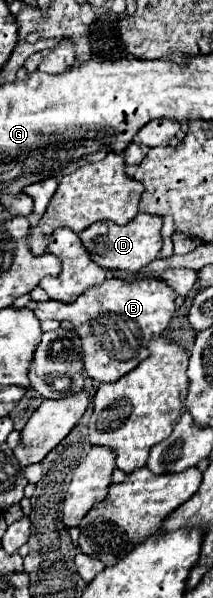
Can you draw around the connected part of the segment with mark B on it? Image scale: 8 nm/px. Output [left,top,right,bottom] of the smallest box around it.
[35,277,175,383]

